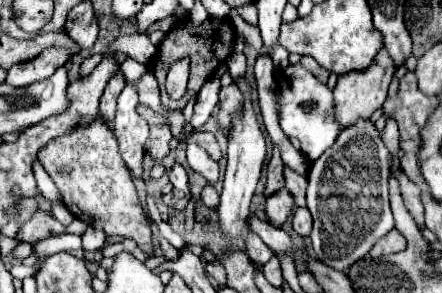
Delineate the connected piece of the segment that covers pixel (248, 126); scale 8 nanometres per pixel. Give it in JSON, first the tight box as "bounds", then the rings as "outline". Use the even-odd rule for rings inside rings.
{"bounds":[218,78,274,264],"outline":[[[242,78],[238,82],[246,104],[244,110],[234,118],[234,126],[230,130],[230,138],[228,138],[228,166],[226,166],[226,176],[224,176],[224,188],[220,194],[220,204],[218,204],[218,230],[226,236],[226,238],[244,238],[248,256],[256,262],[266,264],[274,254],[272,250],[260,240],[260,236],[256,236],[252,230],[248,230],[246,226],[246,218],[250,216],[250,202],[252,202],[252,194],[256,190],[256,184],[260,180],[260,172],[262,172],[262,162],[266,156],[266,140],[260,132],[260,126],[256,122],[254,110],[250,106],[250,86],[246,82],[246,78]]]}

